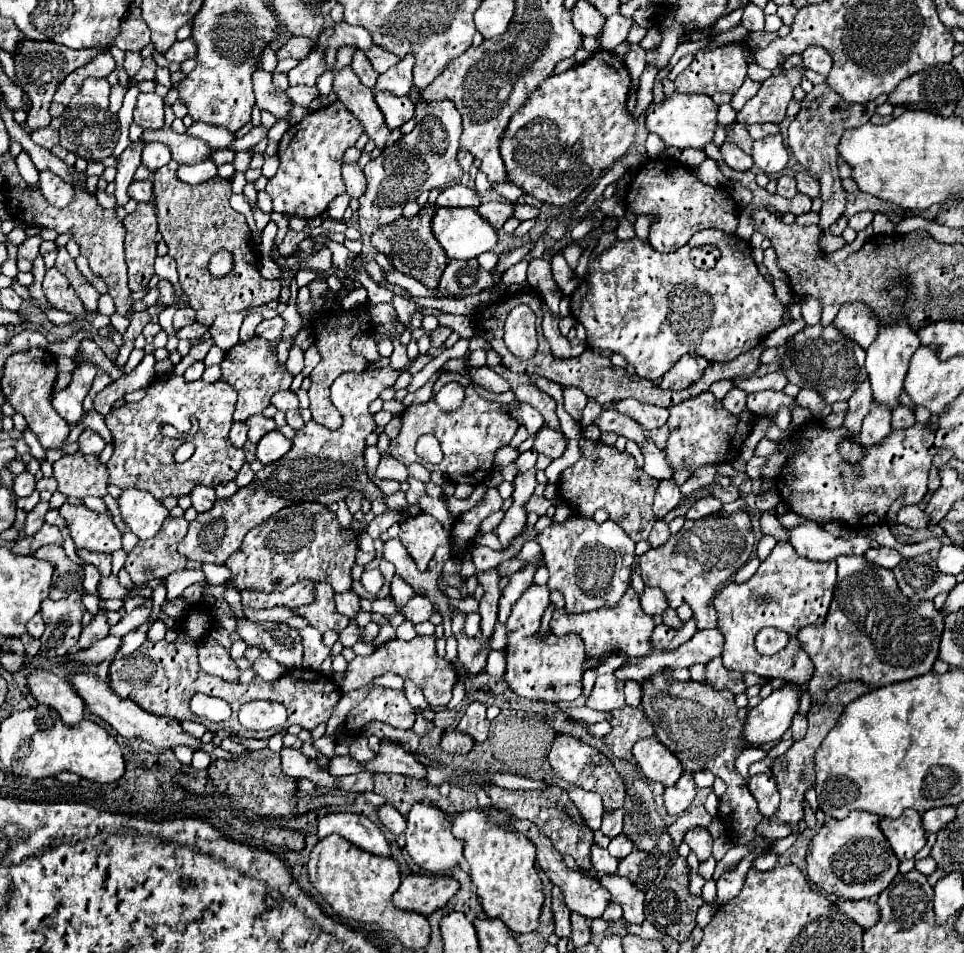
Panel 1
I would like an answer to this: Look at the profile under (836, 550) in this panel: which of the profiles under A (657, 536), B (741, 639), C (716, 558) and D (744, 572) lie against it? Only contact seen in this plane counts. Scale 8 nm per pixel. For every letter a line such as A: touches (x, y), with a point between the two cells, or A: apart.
A: apart
B: touches (805, 557)
C: apart
D: apart

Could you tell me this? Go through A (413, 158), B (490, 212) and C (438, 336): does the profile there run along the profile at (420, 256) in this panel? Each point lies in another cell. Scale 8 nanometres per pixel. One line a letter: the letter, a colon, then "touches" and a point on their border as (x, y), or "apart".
A: touches (386, 224)
B: apart
C: apart

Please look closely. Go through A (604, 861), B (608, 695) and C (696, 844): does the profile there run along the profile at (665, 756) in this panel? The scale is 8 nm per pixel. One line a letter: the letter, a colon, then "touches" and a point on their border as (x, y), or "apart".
A: apart
B: apart
C: apart

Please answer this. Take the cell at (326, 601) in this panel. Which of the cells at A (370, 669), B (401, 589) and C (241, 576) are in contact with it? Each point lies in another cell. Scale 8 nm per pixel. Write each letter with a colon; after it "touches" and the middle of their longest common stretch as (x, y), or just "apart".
A: apart
B: apart
C: touches (328, 583)

